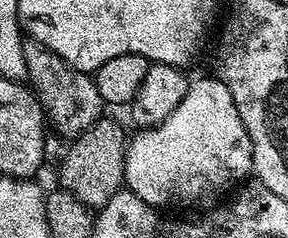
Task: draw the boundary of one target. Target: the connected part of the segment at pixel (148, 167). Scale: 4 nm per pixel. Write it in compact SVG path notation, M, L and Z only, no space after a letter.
M214 75L208 77L200 77L191 82L186 91L186 99L182 99L182 103L178 103L178 107L174 107L174 111L170 111L170 115L166 115L166 119L162 119L162 123L151 127L141 128L140 133L131 134L130 140L127 142L128 150L124 156L124 184L130 192L138 195L138 199L142 199L148 205L157 207L165 207L171 201L200 201L203 197L212 197L215 193L220 193L223 189L228 189L232 185L232 181L243 182L244 176L252 173L252 140L246 131L246 127L242 123L242 115L238 115L238 107L234 107L234 95L230 95L230 87L226 87L226 83L222 83Z

